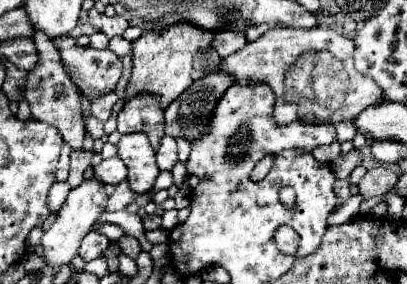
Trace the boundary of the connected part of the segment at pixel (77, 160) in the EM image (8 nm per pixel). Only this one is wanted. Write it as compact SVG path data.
M72 151L70 153L70 177L68 177L68 185L74 189L82 183L84 179L84 171L90 167L94 151Z

